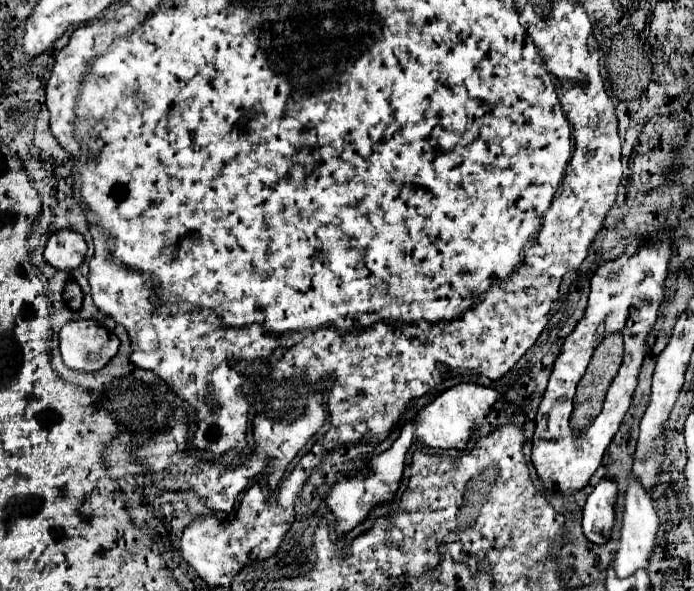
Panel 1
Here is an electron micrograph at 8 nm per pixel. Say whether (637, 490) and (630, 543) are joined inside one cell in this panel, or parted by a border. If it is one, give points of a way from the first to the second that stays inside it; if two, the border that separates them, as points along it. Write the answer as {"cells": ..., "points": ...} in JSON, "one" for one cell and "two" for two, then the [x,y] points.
{"cells":"one","points":[[644,511]]}

